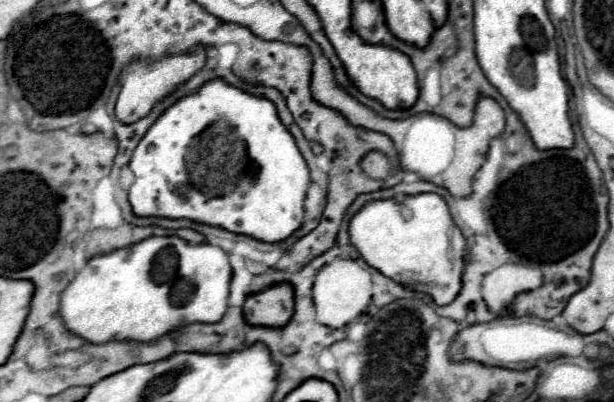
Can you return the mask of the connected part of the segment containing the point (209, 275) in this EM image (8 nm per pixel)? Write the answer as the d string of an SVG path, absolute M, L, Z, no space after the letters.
M174 235L148 237L134 245L88 259L62 291L60 315L74 335L84 337L90 343L106 343L110 339L142 339L142 343L150 343L150 339L158 339L158 335L164 335L170 327L180 327L182 323L218 323L228 309L230 277L232 267L228 255L218 245L190 245Z

